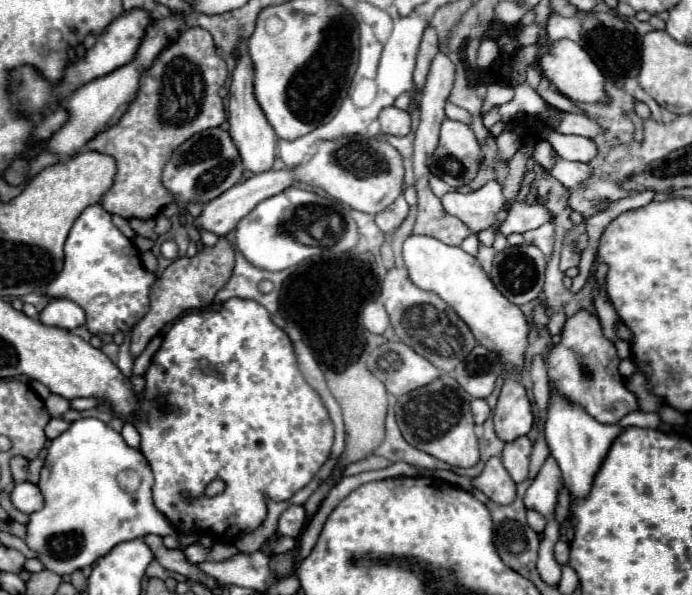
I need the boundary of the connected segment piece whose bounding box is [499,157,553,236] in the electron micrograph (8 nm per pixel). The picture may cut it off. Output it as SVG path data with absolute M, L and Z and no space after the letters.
M531 157L526 166L525 177L522 186L519 191L519 200L517 204L513 206L513 210L509 210L505 222L499 226L499 234L503 236L509 236L513 232L527 232L527 230L533 230L545 222L549 222L553 218L553 212L545 206L527 206L525 204L525 198L531 189L531 182L535 178L535 172L533 166L536 162Z

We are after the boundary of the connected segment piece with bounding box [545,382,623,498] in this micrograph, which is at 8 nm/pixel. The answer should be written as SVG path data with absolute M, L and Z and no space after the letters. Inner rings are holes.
M549 382L549 406L545 420L545 440L551 456L557 460L565 486L569 488L573 498L583 498L589 494L593 478L613 442L613 438L623 428L617 424L601 424L593 416L589 416L579 404L561 396L555 388L555 382Z

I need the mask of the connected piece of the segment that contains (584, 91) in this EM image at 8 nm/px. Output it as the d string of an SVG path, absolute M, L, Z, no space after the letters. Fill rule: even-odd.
M573 40L551 42L549 52L539 58L539 68L541 68L543 76L551 82L551 86L555 86L555 90L561 92L563 96L567 96L569 100L575 100L575 102L607 102L605 92L603 92L605 78L603 78L601 70L597 68L597 64L591 60L591 56L577 42L573 42Z

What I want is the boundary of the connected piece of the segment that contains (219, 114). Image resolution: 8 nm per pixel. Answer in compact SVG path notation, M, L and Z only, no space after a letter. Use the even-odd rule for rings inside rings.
M185 26L179 36L161 50L153 64L141 74L139 92L123 118L85 144L85 150L109 154L117 160L115 184L101 200L101 206L109 214L155 218L167 204L173 204L173 194L161 186L165 162L169 162L173 150L193 134L215 128L225 120L225 106L217 92L225 84L227 74L227 64L217 54L213 36L205 28Z

